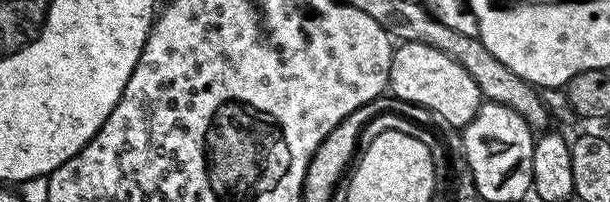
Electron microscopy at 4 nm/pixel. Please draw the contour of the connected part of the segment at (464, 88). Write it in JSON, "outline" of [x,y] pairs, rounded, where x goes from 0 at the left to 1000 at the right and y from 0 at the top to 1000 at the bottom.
{"outline":[[[685,208],[656,213],[644,252],[636,441],[664,505],[698,525],[710,564],[718,564],[736,624],[761,634],[785,554],[792,510],[785,416],[772,396],[766,337],[746,317],[739,277],[726,277],[713,238]]]}

